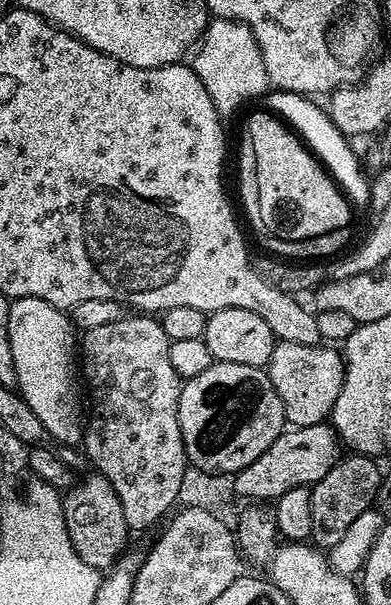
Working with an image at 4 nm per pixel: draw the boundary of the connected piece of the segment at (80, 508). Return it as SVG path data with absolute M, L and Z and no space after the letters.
M92 473L85 482L78 481L62 497L64 521L67 522L68 537L79 558L97 571L110 569L122 555L129 534L129 527L123 515L114 488L100 473Z

